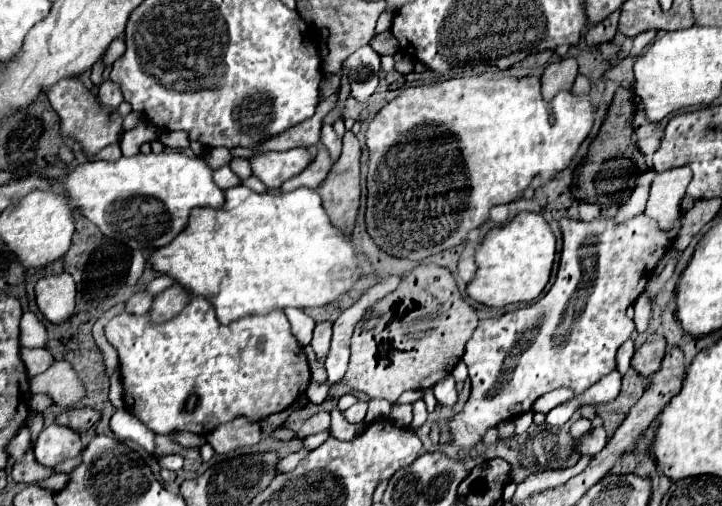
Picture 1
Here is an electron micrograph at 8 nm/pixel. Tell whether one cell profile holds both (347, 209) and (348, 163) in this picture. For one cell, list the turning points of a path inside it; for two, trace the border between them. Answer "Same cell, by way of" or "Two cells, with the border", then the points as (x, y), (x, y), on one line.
Same cell, by way of (348, 186)

